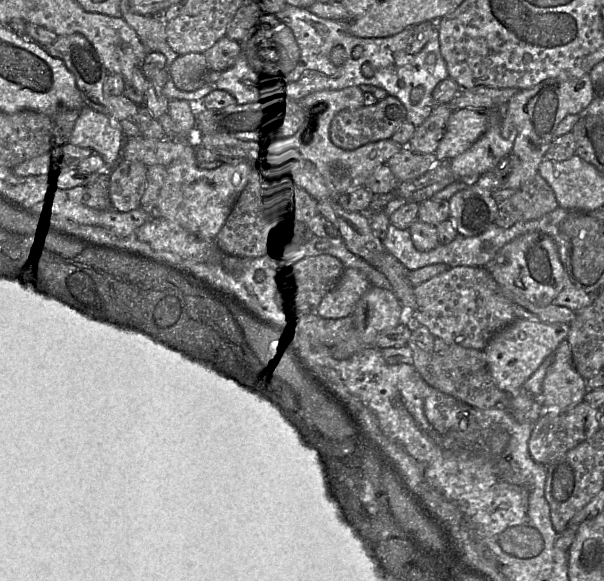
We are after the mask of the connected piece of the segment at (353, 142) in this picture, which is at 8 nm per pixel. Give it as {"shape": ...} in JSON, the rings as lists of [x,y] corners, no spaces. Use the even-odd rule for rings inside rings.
{"shape":[[[387,95],[371,106],[362,106],[356,110],[336,114],[330,123],[329,137],[336,147],[351,151],[368,143],[390,139],[404,121],[406,121],[404,105],[396,97]]]}

